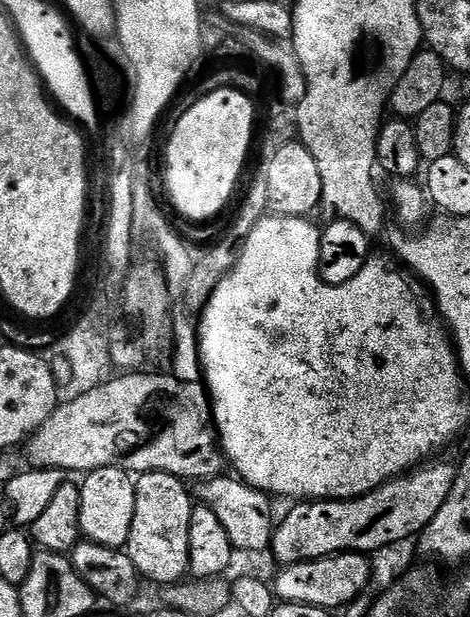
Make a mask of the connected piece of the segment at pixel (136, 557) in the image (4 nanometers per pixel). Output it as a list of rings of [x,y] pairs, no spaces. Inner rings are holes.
[[[168,472],[139,474],[134,483],[136,512],[132,512],[132,532],[128,532],[124,549],[139,575],[145,581],[147,578],[150,582],[159,582],[158,586],[162,588],[182,582],[190,568],[188,528],[195,503],[186,486],[183,479]]]

